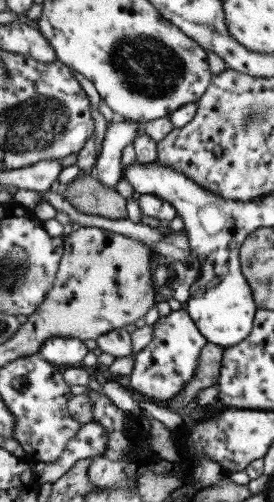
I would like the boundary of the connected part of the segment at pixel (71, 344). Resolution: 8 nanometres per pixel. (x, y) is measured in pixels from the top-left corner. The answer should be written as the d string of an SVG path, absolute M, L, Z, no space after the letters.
M53 336L42 343L39 352L50 364L66 368L81 365L89 350L80 339Z

